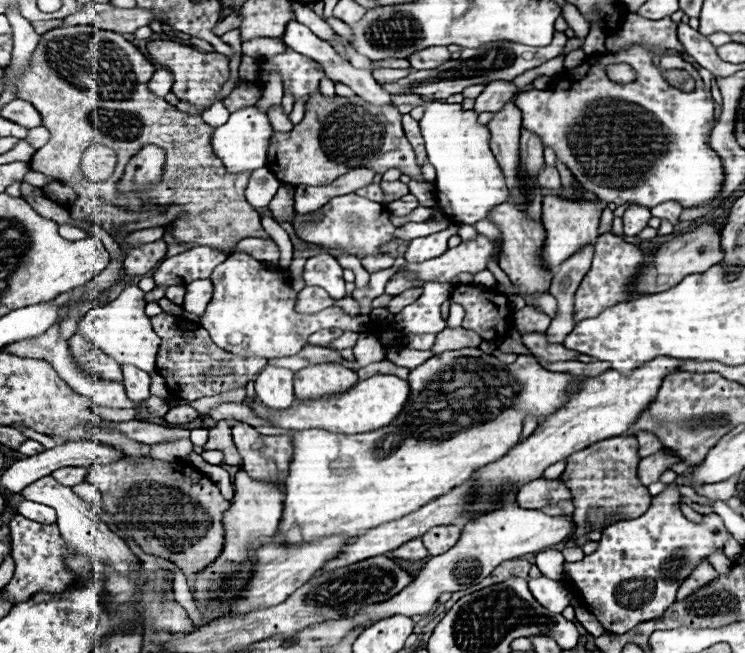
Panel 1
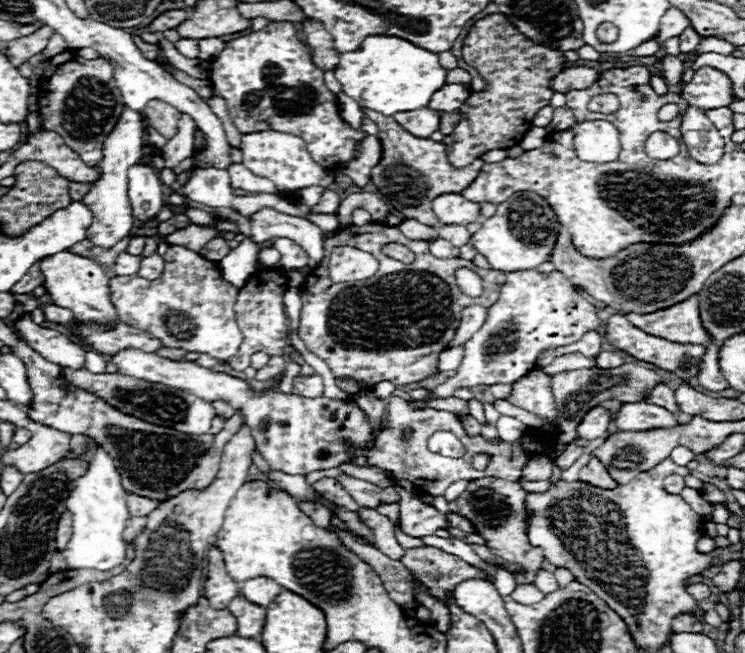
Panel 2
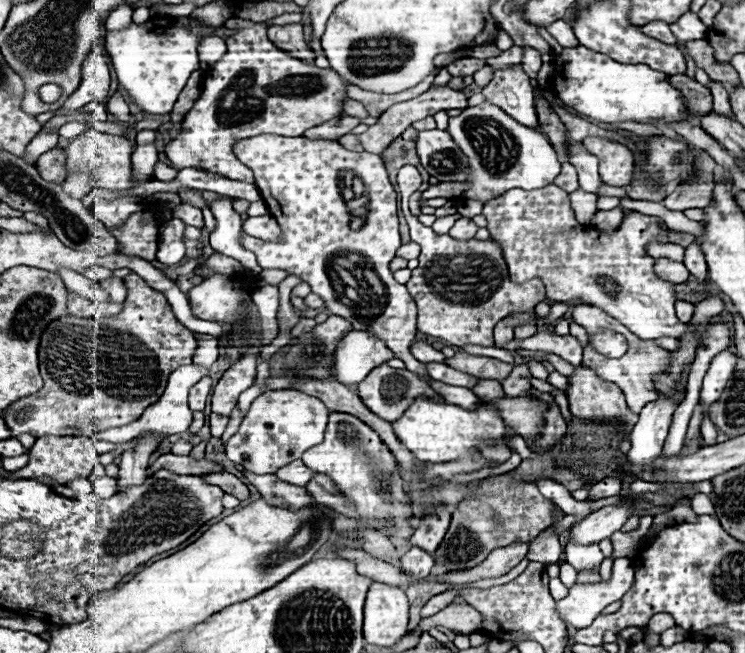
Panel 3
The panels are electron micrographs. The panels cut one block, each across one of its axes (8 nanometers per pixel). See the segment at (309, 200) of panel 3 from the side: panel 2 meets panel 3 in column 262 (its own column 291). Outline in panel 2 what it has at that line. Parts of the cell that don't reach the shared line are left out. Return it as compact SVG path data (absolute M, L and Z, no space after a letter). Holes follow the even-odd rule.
M262 130L262 132L250 132L250 134L242 134L242 154L244 160L242 164L256 176L268 178L274 182L274 186L286 196L286 188L294 188L294 192L298 194L298 190L308 188L308 186L320 186L320 184L332 184L334 182L334 174L330 170L320 168L320 164L316 164L312 160L312 156L306 150L306 142L298 136L292 134L284 134L284 132L276 132L276 130ZM272 238L272 248L280 252L280 262L276 264L276 268L284 268L284 270L302 268L308 262L306 252L288 238Z

